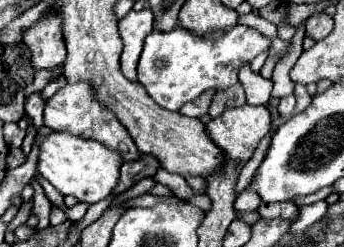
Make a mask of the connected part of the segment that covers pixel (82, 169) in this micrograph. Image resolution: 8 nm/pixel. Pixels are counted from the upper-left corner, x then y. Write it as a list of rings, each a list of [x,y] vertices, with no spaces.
[[[55,131],[41,143],[39,173],[61,195],[73,195],[77,201],[97,203],[107,195],[111,195],[119,183],[121,165],[123,165],[123,159],[117,151],[93,139],[81,139],[63,131]]]

